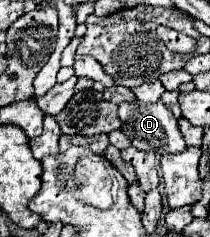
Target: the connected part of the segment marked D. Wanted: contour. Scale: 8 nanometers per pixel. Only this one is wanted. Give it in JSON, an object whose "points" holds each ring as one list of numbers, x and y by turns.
{"points":[[159,100,155,104,141,104,141,102,133,102,133,104,119,104,119,118,123,122,123,132,125,136,131,140,131,144,137,150,143,152,155,152,155,154,177,154,183,152,187,148,177,118,167,110,167,106]]}

